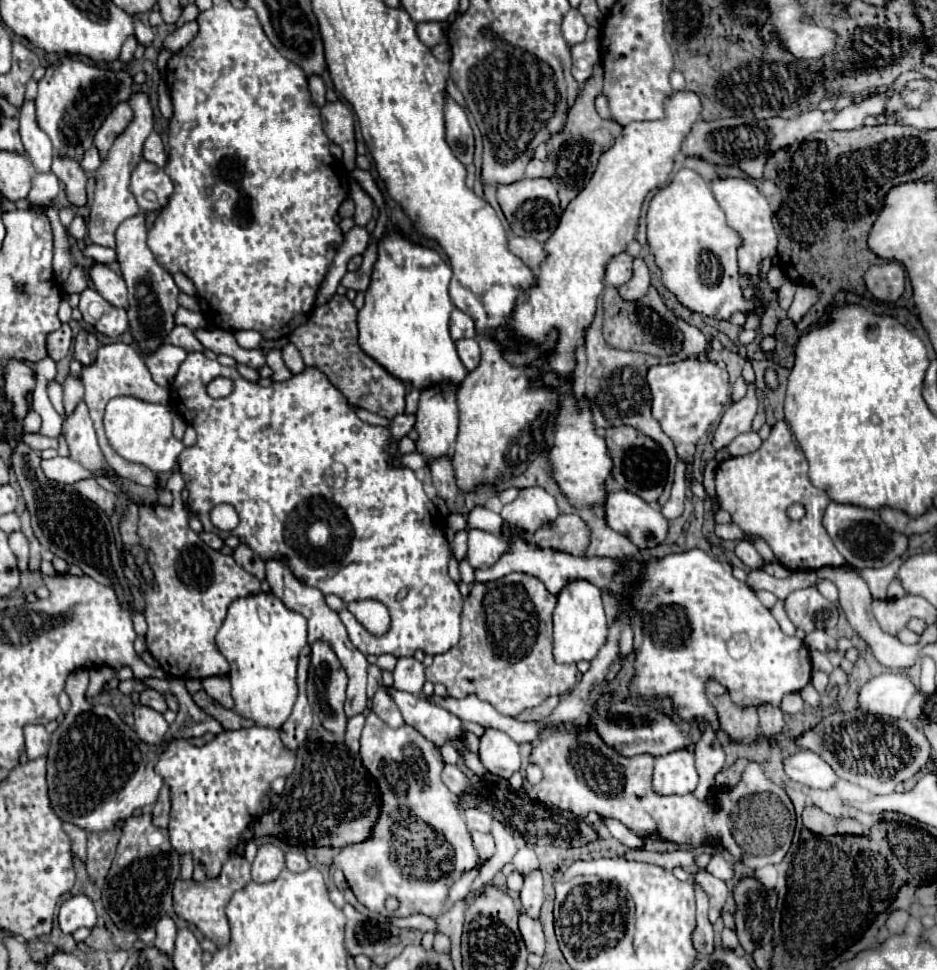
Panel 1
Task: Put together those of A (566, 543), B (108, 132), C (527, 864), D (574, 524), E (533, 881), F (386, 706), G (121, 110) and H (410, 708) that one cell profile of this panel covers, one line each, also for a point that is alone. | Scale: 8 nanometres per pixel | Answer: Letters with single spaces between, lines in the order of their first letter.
A D
B G
C
E
F
H

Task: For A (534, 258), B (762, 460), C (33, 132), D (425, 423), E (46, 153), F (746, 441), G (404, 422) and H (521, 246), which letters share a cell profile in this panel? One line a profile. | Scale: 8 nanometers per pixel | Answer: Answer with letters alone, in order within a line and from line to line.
A H
B
C E
D
F
G

